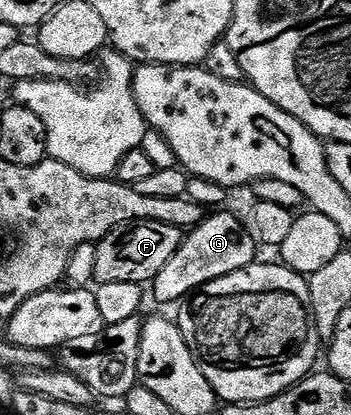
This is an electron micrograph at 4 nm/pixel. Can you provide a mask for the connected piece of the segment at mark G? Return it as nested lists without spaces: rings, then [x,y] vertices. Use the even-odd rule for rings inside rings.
[[[225,213],[210,214],[199,226],[182,238],[179,249],[153,279],[151,290],[161,303],[184,300],[203,285],[249,267],[258,258],[259,248],[240,218]]]

